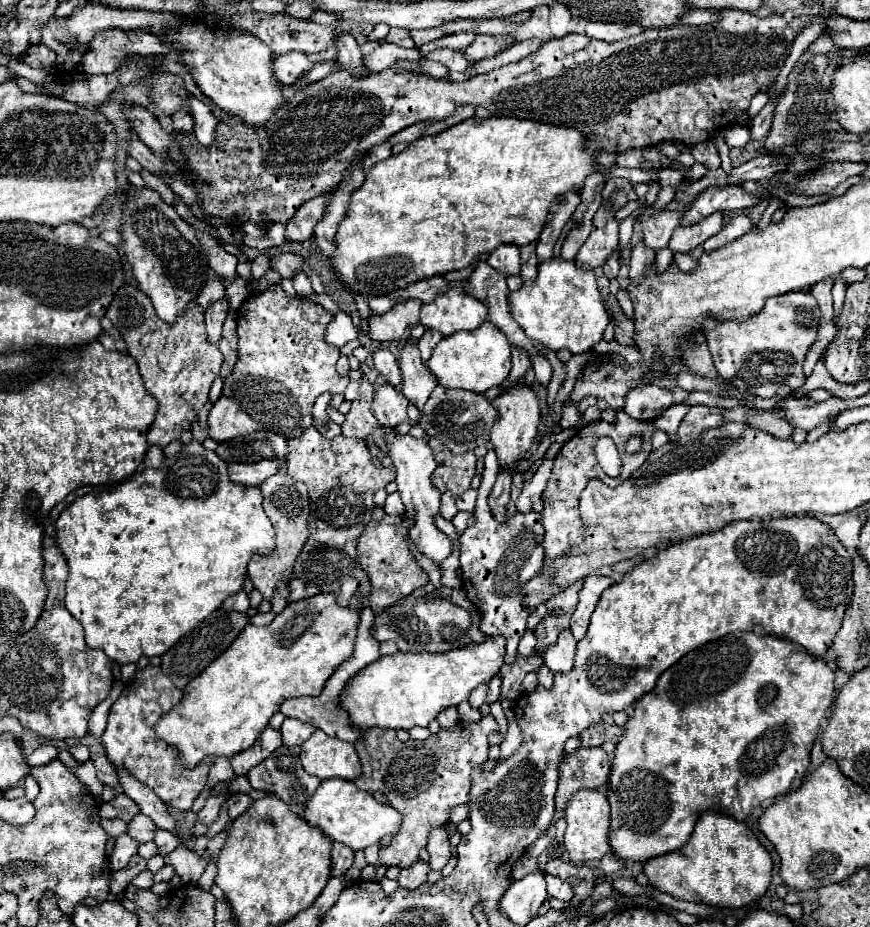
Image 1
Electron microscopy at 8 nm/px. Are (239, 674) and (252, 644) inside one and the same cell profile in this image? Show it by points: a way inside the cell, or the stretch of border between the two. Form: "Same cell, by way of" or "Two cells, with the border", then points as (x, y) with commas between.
Same cell, by way of (239, 670)

